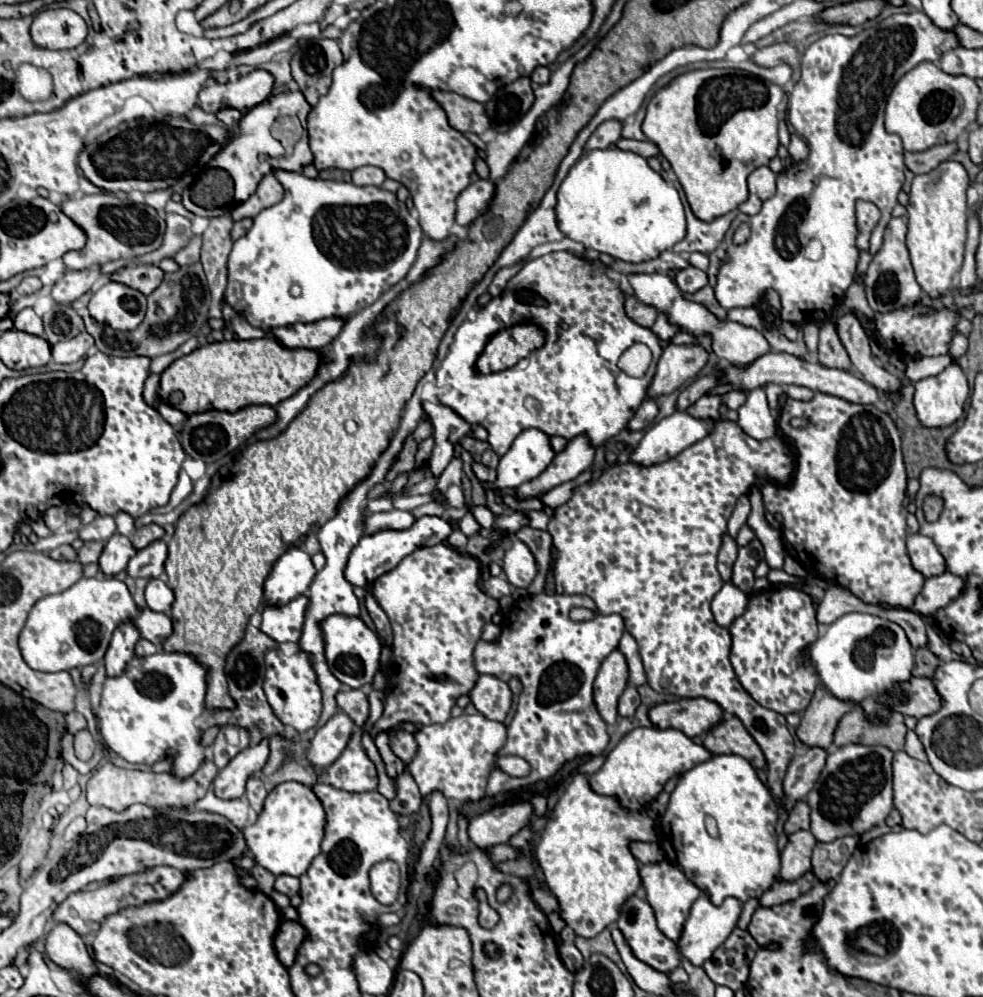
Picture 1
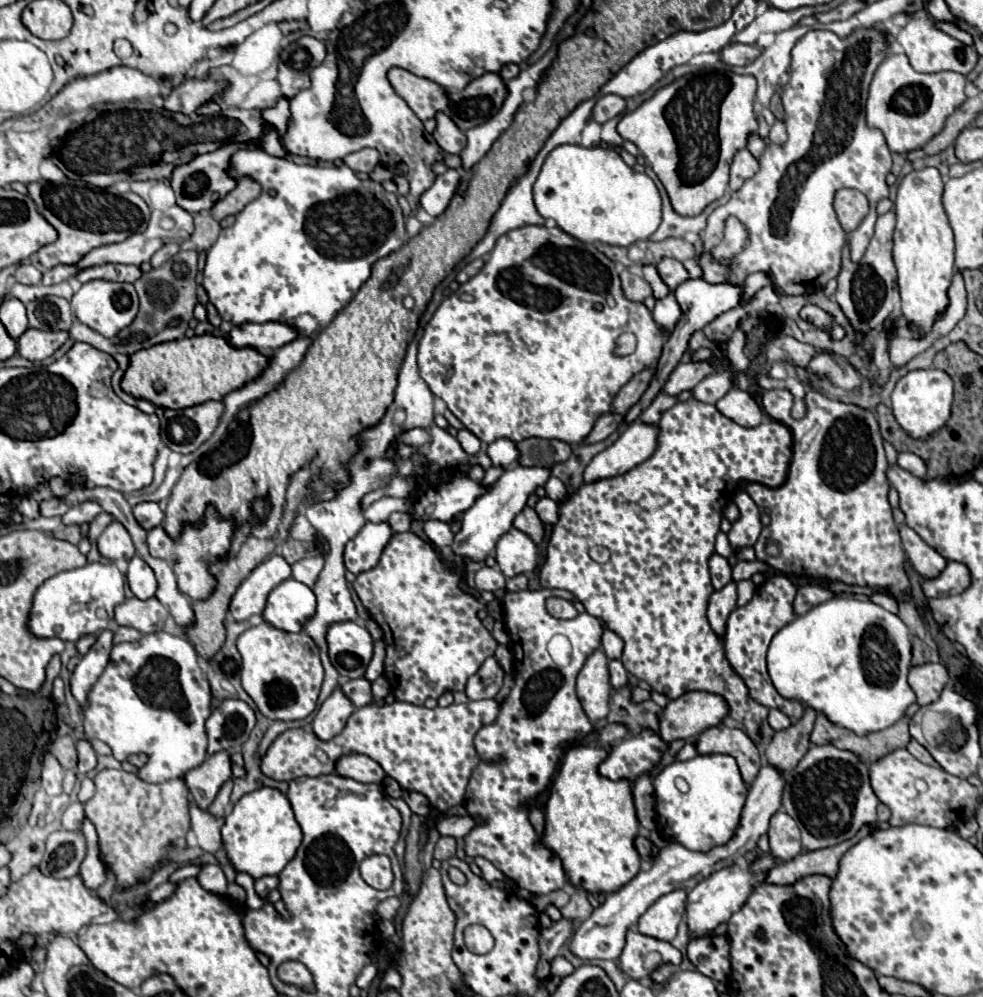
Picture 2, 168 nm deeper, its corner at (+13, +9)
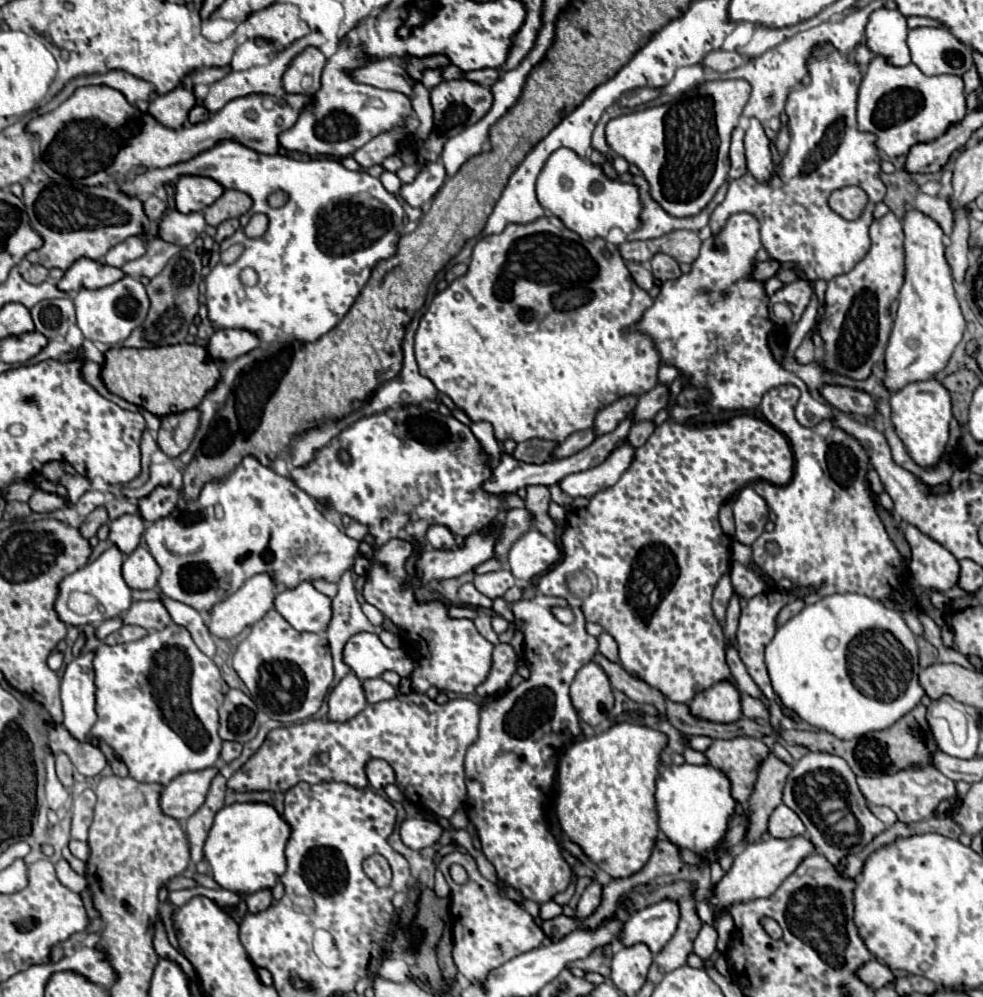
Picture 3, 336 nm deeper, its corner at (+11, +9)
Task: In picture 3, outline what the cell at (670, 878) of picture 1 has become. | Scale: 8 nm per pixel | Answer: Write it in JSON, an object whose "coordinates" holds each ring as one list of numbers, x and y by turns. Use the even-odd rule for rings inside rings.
{"coordinates":[[670,899,636,911,624,919,620,929,620,943,624,947,644,943,648,945,650,953,656,955,676,933,678,917,678,903]]}

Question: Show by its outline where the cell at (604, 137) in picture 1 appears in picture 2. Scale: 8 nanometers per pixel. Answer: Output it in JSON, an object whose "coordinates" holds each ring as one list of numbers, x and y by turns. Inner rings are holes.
{"coordinates":[[602,95,602,97,596,101,590,119,592,119,594,123,598,123,598,125,604,125,608,119,616,117,618,113,622,113,624,105,626,105,626,101,624,101,622,97,618,97,618,95]]}

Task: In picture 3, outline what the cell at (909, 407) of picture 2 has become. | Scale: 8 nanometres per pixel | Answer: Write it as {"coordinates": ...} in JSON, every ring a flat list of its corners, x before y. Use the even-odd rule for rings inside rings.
{"coordinates":[[936,379,932,381,918,381,906,385,902,391,894,393,890,397,890,419,896,435,904,443,908,455,916,465,922,469,934,469,948,445,948,425,952,419,950,409,950,393,944,389,944,385]]}

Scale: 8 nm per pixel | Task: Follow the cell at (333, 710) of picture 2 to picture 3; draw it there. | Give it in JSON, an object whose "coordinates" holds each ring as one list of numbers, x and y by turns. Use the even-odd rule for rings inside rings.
{"coordinates":[[350,671,330,693,328,697,328,719,332,721,348,721,354,715,358,715,358,711,362,711,368,701,362,689,362,681]]}

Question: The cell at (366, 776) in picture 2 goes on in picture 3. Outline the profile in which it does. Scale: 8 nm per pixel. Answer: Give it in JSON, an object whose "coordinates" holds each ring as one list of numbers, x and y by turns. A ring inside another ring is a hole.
{"coordinates":[[372,759,366,767,366,775,374,789,382,789,394,783,394,769,384,759]]}

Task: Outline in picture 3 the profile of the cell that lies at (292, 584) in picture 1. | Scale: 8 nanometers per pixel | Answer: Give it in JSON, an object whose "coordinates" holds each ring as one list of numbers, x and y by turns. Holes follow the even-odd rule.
{"coordinates":[[270,575,250,577,236,593,228,595,224,601,212,607,210,619,206,623,212,637,232,639,244,627,254,625,274,603,276,585]]}

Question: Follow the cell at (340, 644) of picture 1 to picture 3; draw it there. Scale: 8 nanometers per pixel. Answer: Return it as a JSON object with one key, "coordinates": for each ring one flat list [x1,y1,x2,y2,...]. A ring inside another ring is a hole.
{"coordinates":[[358,633,344,647,346,665,364,681,380,677,384,671,394,671,408,677,414,671,414,661,402,649,388,649,376,633]]}

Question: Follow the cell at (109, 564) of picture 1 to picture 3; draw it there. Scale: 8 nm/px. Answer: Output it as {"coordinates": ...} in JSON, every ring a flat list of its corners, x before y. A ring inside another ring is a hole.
{"coordinates":[[134,513,134,515,122,515,110,523,110,539,118,545,122,553,132,553,144,533,144,519]]}

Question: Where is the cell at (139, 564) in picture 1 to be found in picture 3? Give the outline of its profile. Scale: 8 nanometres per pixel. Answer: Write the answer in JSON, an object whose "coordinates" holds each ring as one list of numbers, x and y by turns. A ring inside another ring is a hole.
{"coordinates":[[252,455,244,457,242,463,222,479,208,481,202,487,200,497,190,501,190,507,182,509,182,519,170,515,150,523,144,533,144,543,162,567,158,579,158,587,166,589,162,593,168,599,194,607,196,611,208,611,226,595,234,593,248,577,258,573,272,573,274,583,286,589,294,589,300,581,316,579,338,583,342,573,354,567,358,555,358,541,350,539,336,523,326,519,316,501,306,495,292,477,278,475],[216,507,222,509,222,515,216,513]]}

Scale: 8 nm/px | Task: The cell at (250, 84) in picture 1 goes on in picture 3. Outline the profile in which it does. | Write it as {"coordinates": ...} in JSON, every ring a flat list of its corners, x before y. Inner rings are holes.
{"coordinates":[[182,85,172,89,166,95,158,95,152,99,148,113,158,119,164,127,178,129,188,119,188,111,194,107,192,91,186,91]]}

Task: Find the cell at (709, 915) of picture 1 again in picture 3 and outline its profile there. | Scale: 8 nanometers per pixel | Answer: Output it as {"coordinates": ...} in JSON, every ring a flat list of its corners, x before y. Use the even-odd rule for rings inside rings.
{"coordinates":[[798,835,798,837,790,837,790,839,770,837,768,841,758,841,758,843,746,845,734,857,732,869,722,877,722,881,714,889,710,905,716,913,716,917,720,917,720,909,732,907,734,903,770,897,778,889,778,885,796,871,798,863,802,863,802,859,806,859,810,853,814,853,814,849,816,847,814,847,814,843,810,843,808,835]]}

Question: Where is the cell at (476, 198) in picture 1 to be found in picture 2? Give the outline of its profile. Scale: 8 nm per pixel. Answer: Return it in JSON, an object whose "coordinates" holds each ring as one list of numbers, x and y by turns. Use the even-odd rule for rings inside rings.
{"coordinates":[[448,169,446,173,438,175,434,185,420,197,422,209,432,217,442,215,452,201,452,195,456,195,456,183,460,183,460,173,456,169]]}

